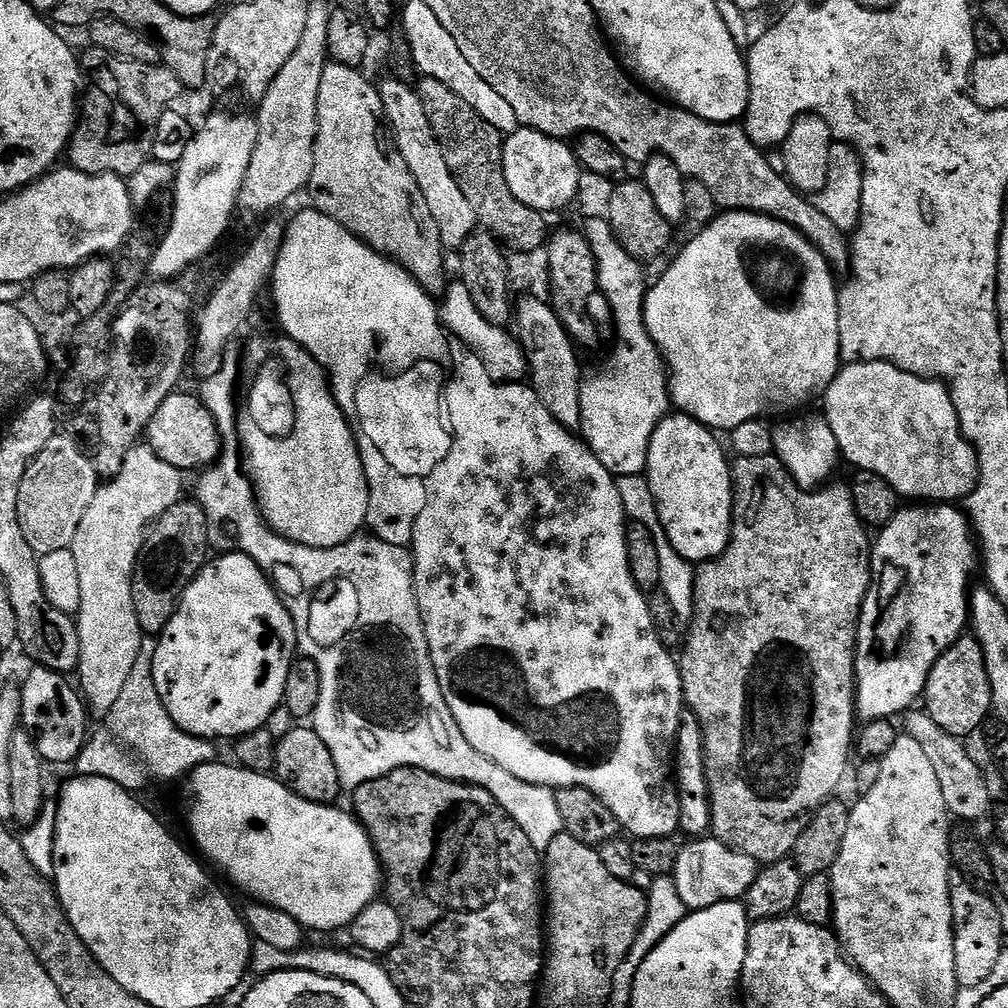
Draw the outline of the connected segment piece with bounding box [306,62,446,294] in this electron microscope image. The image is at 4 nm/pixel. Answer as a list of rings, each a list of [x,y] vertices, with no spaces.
[[[329,62],[322,70],[322,86],[318,86],[318,118],[316,119],[316,141],[314,142],[314,170],[310,174],[310,182],[308,183],[307,195],[312,195],[310,200],[311,207],[316,211],[326,214],[330,218],[334,218],[334,222],[338,222],[346,230],[350,230],[350,234],[354,234],[357,238],[370,245],[376,252],[380,252],[383,256],[387,256],[389,260],[400,264],[421,286],[429,292],[429,294],[443,293],[446,288],[444,282],[444,255],[446,249],[440,242],[438,234],[438,226],[434,226],[434,218],[430,215],[430,206],[426,206],[426,198],[422,198],[422,190],[418,186],[418,182],[414,178],[414,174],[410,174],[410,170],[406,166],[406,162],[402,158],[402,154],[395,146],[389,147],[389,152],[380,145],[380,128],[382,132],[382,117],[384,115],[384,103],[380,97],[379,87],[375,83],[371,84],[366,77],[363,76],[360,68],[351,68],[350,66],[342,66],[335,62]]]

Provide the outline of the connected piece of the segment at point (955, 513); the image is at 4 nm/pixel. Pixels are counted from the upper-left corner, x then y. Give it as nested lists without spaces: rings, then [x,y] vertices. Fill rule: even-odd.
[[[924,502],[919,506],[901,507],[890,518],[890,522],[879,529],[872,545],[872,585],[868,587],[868,593],[864,599],[864,605],[860,611],[860,625],[856,631],[856,715],[861,721],[886,720],[896,718],[896,715],[907,713],[913,707],[912,704],[921,699],[924,694],[924,687],[930,678],[930,670],[934,662],[947,650],[955,640],[959,640],[965,635],[970,624],[968,615],[968,601],[970,599],[970,589],[973,587],[972,571],[978,568],[978,544],[974,539],[972,525],[965,513],[960,512],[959,507],[948,502]]]

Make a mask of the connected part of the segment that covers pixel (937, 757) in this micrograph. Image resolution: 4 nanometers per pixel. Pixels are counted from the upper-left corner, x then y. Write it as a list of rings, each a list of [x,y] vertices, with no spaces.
[[[912,710],[907,713],[908,728],[906,734],[922,746],[926,758],[930,758],[934,766],[934,774],[938,774],[938,783],[942,786],[942,798],[946,798],[946,806],[953,817],[960,820],[980,820],[989,815],[994,804],[994,797],[988,793],[988,780],[976,760],[964,749],[965,741],[958,736],[946,734],[934,718],[923,710]]]

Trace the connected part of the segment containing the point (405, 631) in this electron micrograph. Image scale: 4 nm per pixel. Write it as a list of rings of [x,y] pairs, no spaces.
[[[217,460],[211,468],[203,469],[199,473],[198,479],[200,481],[196,484],[194,499],[208,519],[211,547],[213,549],[220,548],[216,550],[221,553],[240,551],[242,554],[249,556],[262,571],[270,574],[270,579],[276,591],[279,592],[280,599],[284,601],[284,605],[288,607],[288,612],[292,616],[292,621],[296,627],[296,642],[299,651],[307,659],[313,660],[318,666],[318,674],[322,682],[322,694],[318,698],[314,727],[316,733],[322,738],[322,742],[326,742],[326,746],[334,758],[334,766],[338,766],[341,789],[351,790],[357,788],[374,778],[382,778],[386,774],[390,774],[395,768],[421,768],[427,772],[438,774],[447,780],[473,784],[490,793],[498,802],[498,806],[502,806],[502,810],[506,810],[506,814],[510,814],[510,818],[514,818],[514,822],[518,822],[518,826],[522,826],[526,838],[530,838],[530,842],[537,852],[541,854],[547,853],[550,842],[554,842],[554,838],[564,832],[562,814],[558,814],[556,793],[553,789],[539,788],[536,784],[522,782],[518,778],[514,778],[514,774],[502,770],[502,766],[498,766],[498,762],[486,758],[486,754],[478,754],[478,750],[474,750],[474,746],[470,746],[470,742],[466,742],[466,738],[462,734],[454,714],[450,714],[450,706],[446,706],[446,698],[442,694],[442,686],[438,682],[434,662],[430,658],[430,650],[424,633],[424,623],[420,617],[418,602],[416,601],[416,585],[413,576],[414,561],[411,551],[402,546],[390,546],[390,542],[382,542],[377,536],[371,534],[357,534],[342,546],[334,546],[333,548],[302,546],[298,542],[287,540],[285,536],[279,536],[275,530],[269,528],[264,517],[260,515],[260,508],[256,502],[256,492],[252,487],[251,479],[244,464],[232,464],[232,460],[228,460],[228,464],[223,464],[220,460]]]

